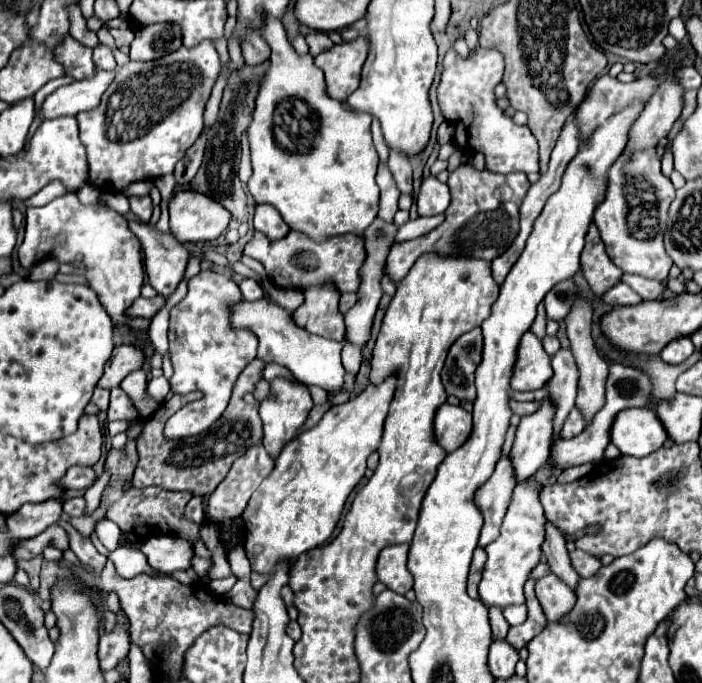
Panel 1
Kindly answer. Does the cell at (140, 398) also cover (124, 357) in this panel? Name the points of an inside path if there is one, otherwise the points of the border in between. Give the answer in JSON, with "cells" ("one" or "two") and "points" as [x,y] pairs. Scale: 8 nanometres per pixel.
{"cells":"two","points":[[120,386],[120,383],[130,373],[133,373],[137,370],[142,370]]}

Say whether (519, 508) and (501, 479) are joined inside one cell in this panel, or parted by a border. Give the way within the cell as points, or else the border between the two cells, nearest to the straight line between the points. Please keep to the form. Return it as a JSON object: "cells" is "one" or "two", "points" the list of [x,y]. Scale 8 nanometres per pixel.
{"cells":"two","points":[[485,548],[486,545],[489,545],[498,538],[513,490],[518,483]]}

